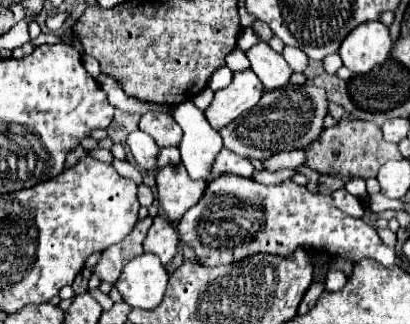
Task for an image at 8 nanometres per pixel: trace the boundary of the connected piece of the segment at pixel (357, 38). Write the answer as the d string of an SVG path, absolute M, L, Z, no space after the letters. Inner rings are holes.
M371 21L361 23L351 35L347 35L347 39L343 39L339 55L349 71L354 75L364 75L389 57L391 45L389 29L379 21Z

